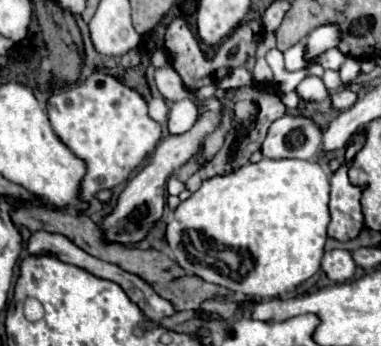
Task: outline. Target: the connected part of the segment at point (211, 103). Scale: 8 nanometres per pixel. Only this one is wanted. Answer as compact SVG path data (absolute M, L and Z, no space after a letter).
M190 93L188 99L198 105L198 119L192 125L192 129L188 129L182 135L168 135L164 137L158 147L152 153L150 163L134 177L128 181L126 189L120 193L118 197L118 205L116 209L104 219L104 233L106 233L106 241L116 241L116 243L124 243L124 245L134 245L138 241L142 241L148 233L148 229L162 217L162 209L164 209L164 193L166 193L166 181L168 177L180 167L184 165L192 155L196 155L202 145L204 139L220 125L222 121L222 113L224 113L224 101L218 97L206 97L200 99L198 95Z

